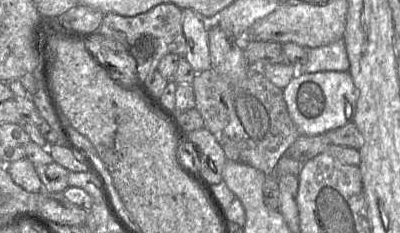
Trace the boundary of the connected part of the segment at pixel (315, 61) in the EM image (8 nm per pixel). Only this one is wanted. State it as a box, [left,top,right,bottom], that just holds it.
[297,38,349,73]

